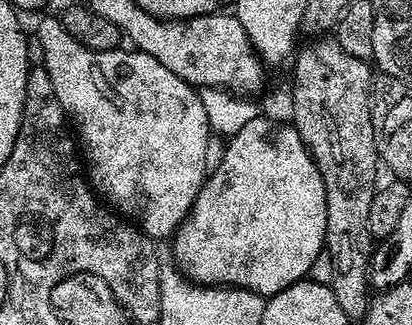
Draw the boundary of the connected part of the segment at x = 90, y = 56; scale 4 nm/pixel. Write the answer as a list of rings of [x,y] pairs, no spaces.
[[[58,17],[39,21],[38,47],[42,50],[41,66],[46,68],[48,77],[52,77],[56,101],[60,101],[67,120],[76,132],[91,188],[117,214],[137,225],[151,239],[161,241],[165,235],[166,238],[173,236],[190,214],[208,174],[204,152],[212,132],[208,125],[208,113],[204,113],[197,90],[176,77],[172,69],[164,69],[156,57],[143,51],[84,49],[84,45],[80,45],[80,41],[64,29]]]

